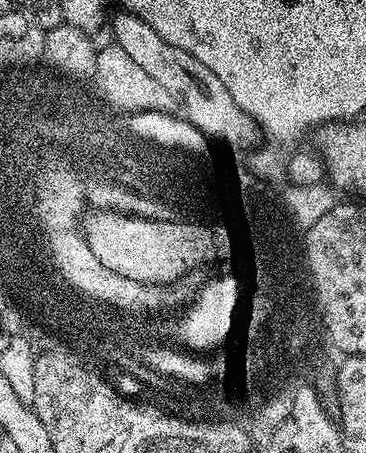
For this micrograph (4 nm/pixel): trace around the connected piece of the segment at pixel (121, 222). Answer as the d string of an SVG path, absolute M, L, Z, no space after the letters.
M96 209L88 219L91 249L102 266L116 274L141 284L173 283L175 275L182 273L191 262L202 260L212 254L212 245L217 235L199 222L157 221L130 214L120 214L109 209Z

